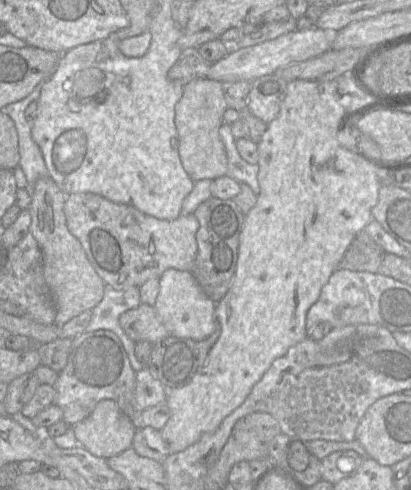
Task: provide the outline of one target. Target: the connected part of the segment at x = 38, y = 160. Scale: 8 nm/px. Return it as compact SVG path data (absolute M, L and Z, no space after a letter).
M42 80L24 99L5 106L1 111L14 122L19 141L20 162L12 171L18 188L33 187L40 178L49 176L42 152L31 135L32 125L25 118L27 106L37 101L41 89L47 80Z

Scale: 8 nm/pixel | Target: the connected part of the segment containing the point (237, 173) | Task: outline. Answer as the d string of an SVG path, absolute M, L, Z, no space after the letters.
M223 124L219 129L219 134L227 154L228 170L226 175L237 180L240 184L247 184L258 195L260 192L258 164L249 164L239 155L236 148L236 140L229 124Z

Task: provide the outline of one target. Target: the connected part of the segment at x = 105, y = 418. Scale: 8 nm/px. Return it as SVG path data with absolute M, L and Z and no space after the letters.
M112 399L98 402L88 417L71 427L86 450L105 459L132 447L137 430Z

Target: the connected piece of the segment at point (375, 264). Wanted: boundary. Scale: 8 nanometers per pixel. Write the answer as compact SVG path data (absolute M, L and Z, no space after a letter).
M360 231L347 248L338 268L356 272L379 273L385 251L367 234Z

